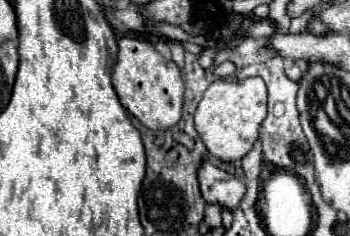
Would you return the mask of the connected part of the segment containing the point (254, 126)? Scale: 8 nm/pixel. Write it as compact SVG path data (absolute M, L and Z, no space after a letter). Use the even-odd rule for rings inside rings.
M248 77L244 81L214 81L206 89L194 115L196 131L208 153L220 161L240 161L260 135L260 125L266 119L266 99L266 83L258 77Z

